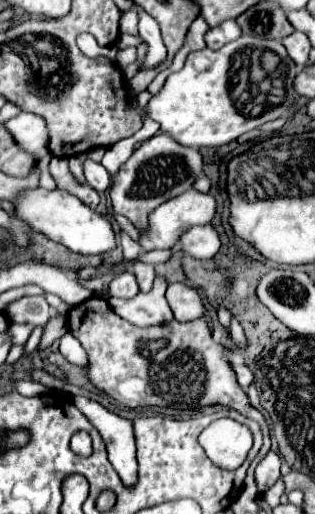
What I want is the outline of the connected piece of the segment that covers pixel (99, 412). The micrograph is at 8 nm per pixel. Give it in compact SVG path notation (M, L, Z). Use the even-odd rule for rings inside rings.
M75 397L77 409L93 423L93 427L101 433L109 461L115 467L125 487L135 487L137 483L137 459L135 459L135 435L129 419L119 417L107 411L101 403L91 401L87 397Z

